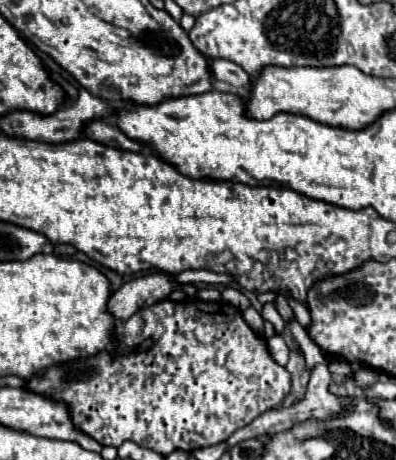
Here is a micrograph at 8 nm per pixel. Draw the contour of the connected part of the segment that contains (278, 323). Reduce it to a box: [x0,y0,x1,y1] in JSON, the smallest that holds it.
[260,302,286,335]

